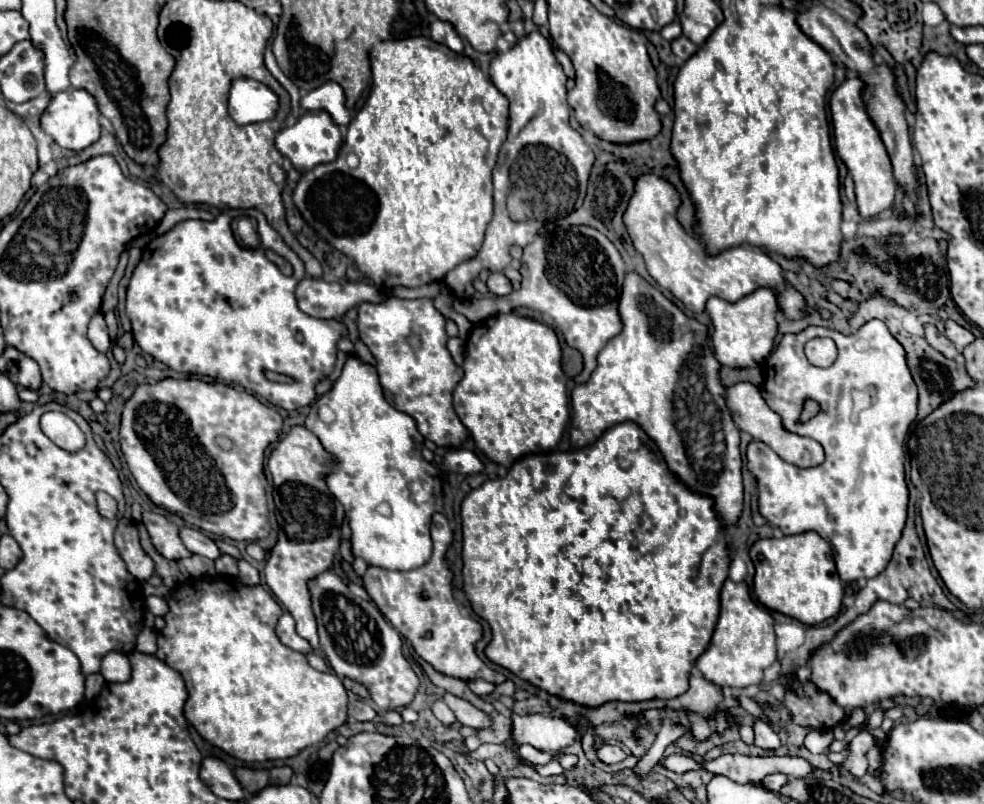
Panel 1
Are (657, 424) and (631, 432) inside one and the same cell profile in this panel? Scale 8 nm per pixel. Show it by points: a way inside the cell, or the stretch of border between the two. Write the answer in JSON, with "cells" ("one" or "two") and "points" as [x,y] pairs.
{"cells":"two","points":[[604,433],[608,428],[616,424],[632,421],[639,424],[648,433],[648,436],[653,440],[653,444]]}

